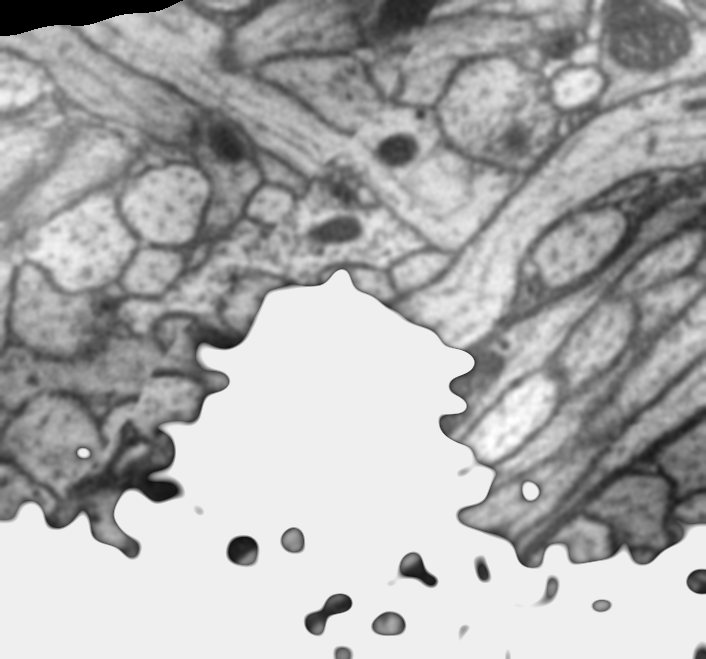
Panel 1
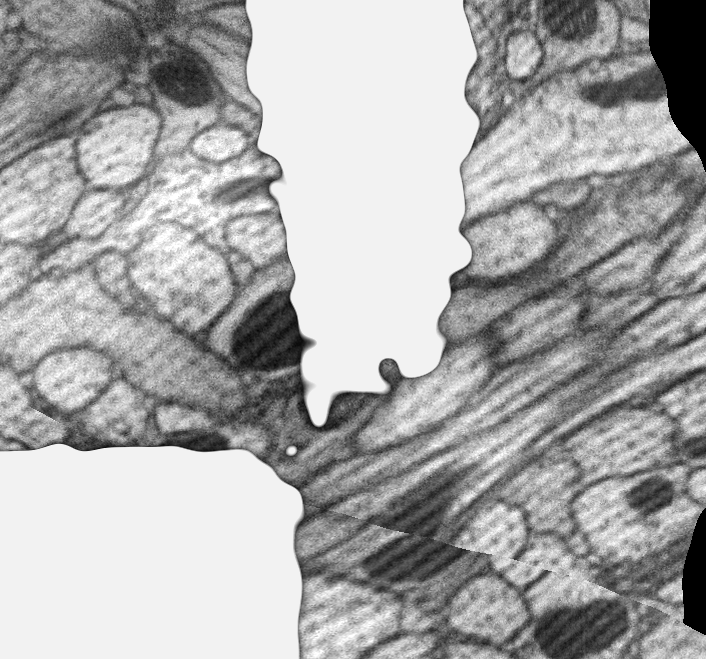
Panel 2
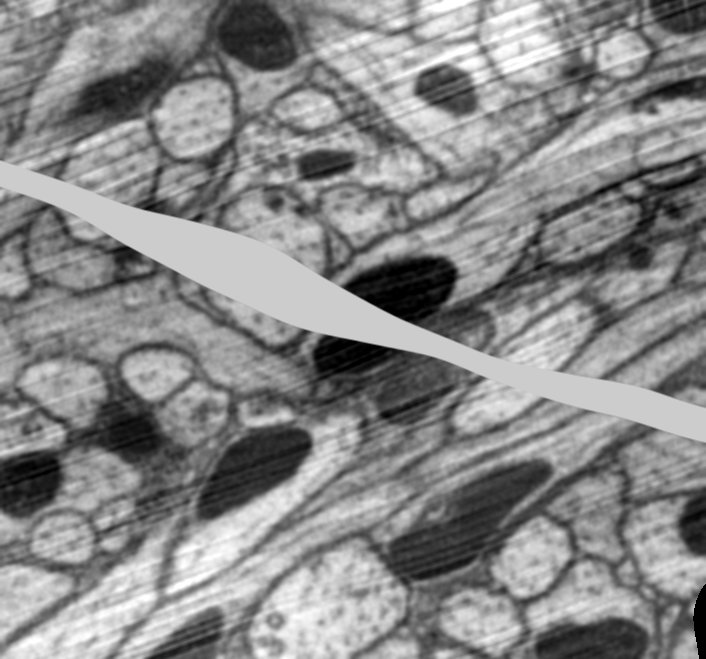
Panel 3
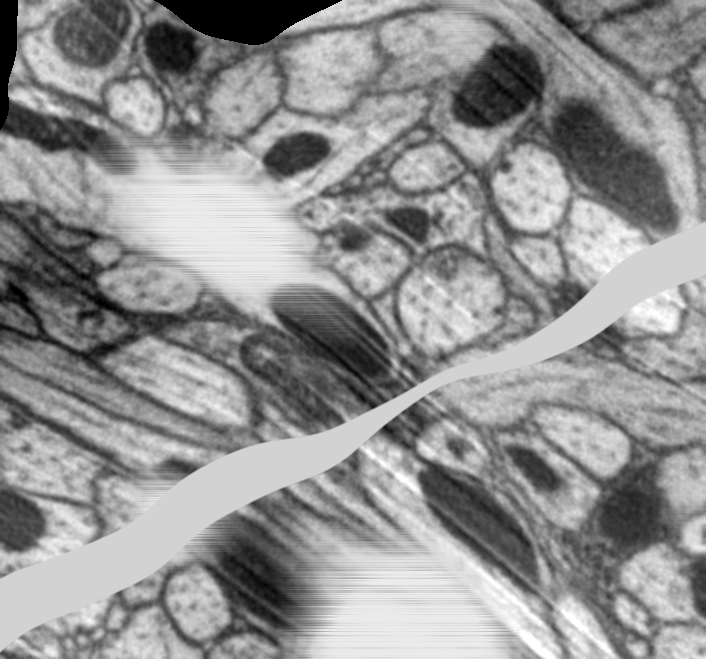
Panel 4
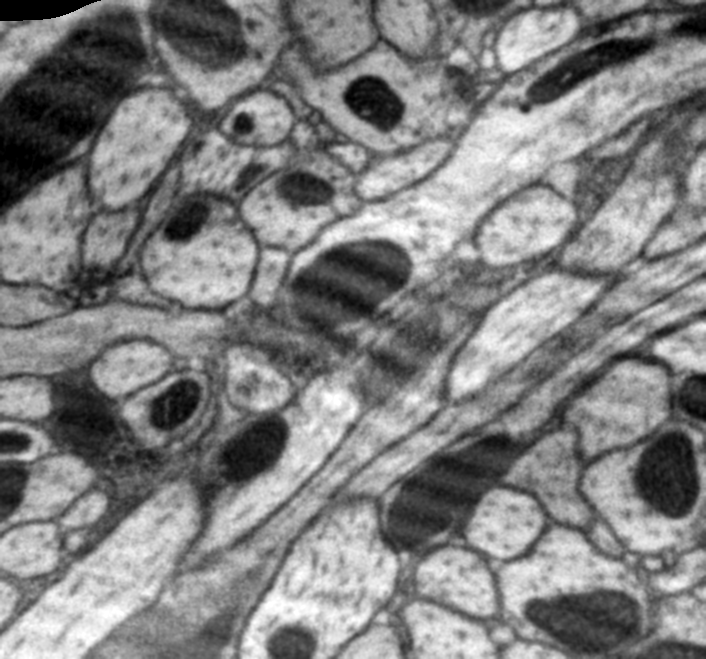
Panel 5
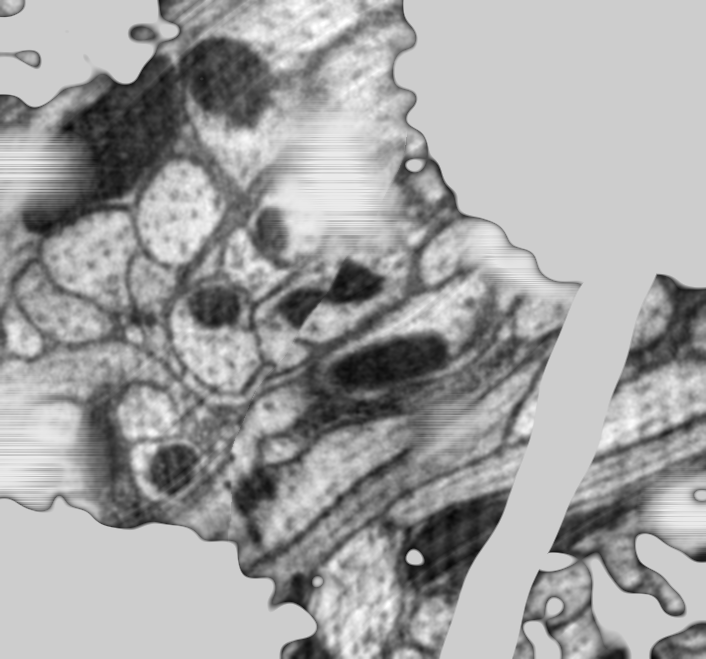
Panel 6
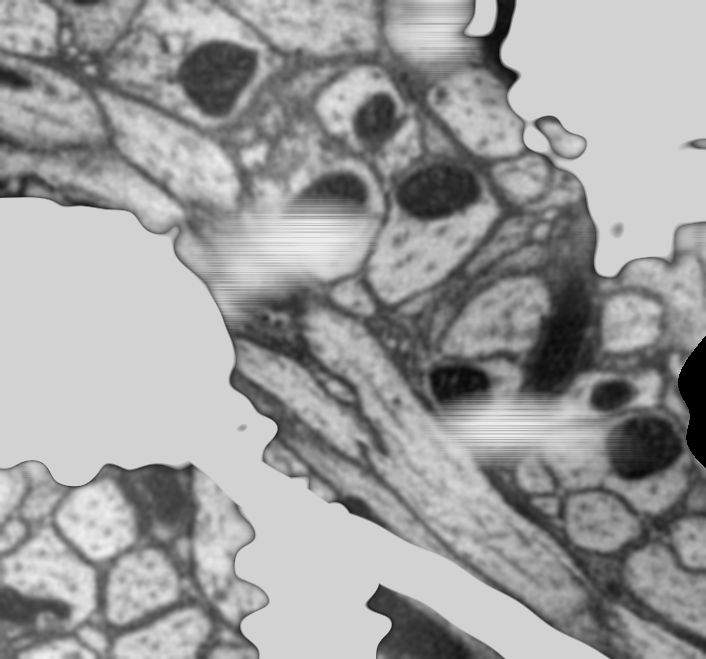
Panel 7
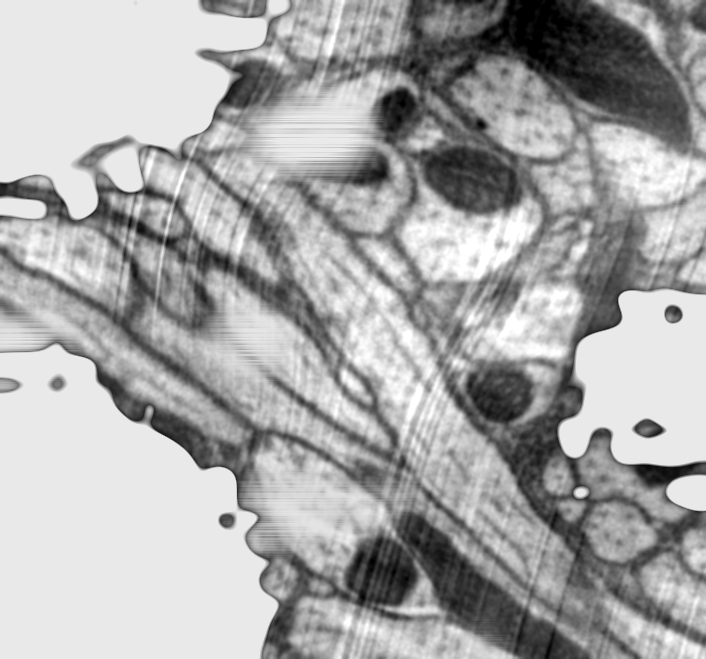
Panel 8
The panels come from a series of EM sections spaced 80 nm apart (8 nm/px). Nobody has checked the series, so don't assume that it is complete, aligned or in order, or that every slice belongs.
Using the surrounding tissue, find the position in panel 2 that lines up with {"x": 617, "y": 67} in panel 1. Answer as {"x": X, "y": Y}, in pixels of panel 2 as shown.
{"x": 546, "y": 39}

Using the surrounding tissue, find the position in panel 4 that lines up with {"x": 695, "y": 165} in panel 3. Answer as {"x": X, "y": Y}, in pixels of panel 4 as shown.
{"x": 49, "y": 226}

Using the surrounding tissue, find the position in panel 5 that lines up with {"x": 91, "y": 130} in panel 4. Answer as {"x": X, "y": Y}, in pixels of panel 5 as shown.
{"x": 586, "y": 51}

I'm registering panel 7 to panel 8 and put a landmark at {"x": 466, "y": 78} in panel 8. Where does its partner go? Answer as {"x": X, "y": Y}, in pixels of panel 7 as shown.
{"x": 442, "y": 88}

